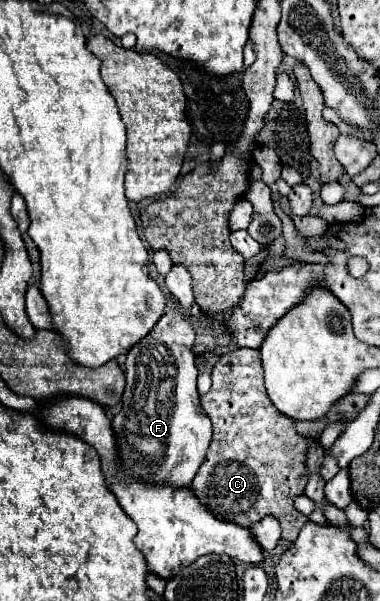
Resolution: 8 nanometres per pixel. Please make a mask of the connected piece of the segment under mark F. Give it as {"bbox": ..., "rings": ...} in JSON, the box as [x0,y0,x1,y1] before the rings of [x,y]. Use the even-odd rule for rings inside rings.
{"bbox":[112,309,212,487],"rings":[[[170,309],[154,329],[128,351],[122,411],[112,419],[112,427],[122,469],[132,477],[186,487],[192,483],[206,455],[212,439],[212,423],[202,411],[196,391],[198,369],[192,353],[194,339],[194,327],[188,317],[180,309]]]}

